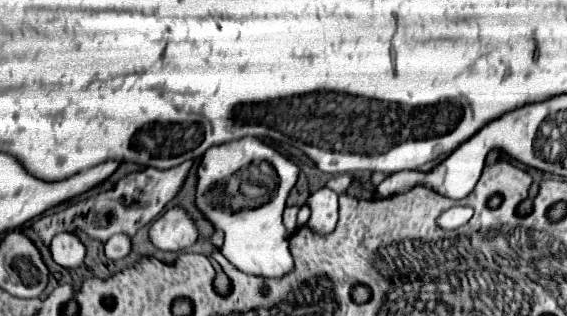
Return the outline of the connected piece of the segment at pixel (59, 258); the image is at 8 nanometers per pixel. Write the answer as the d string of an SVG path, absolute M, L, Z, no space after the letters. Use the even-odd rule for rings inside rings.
M57 234L50 246L53 260L64 268L75 269L82 265L86 248L77 234Z

